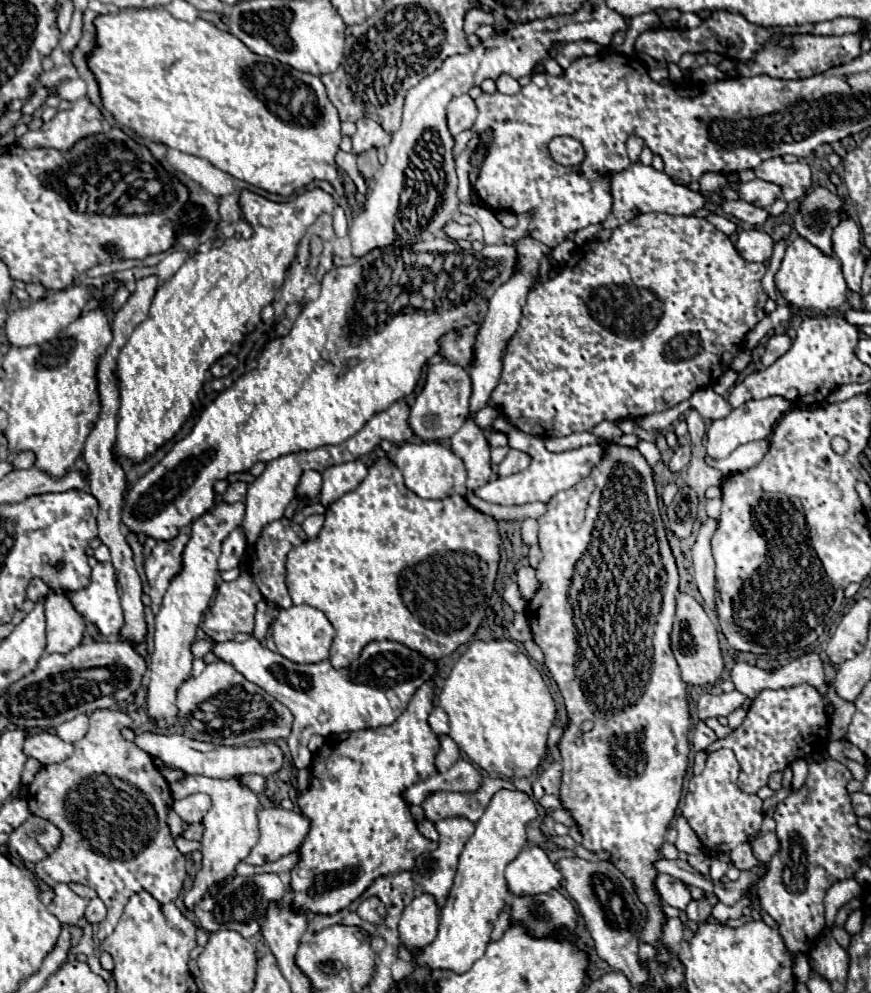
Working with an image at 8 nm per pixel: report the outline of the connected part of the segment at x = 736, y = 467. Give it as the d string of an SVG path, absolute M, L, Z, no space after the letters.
M752 441L748 445L740 445L740 449L736 449L728 459L706 457L706 463L714 469L720 469L724 475L744 473L744 471L756 467L764 459L768 449L770 449L768 441Z

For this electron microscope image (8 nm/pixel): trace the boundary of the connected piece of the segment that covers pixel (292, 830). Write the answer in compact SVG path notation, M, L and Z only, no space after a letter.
M282 807L258 809L260 839L252 853L244 859L250 865L264 865L276 861L292 851L298 851L310 831L310 819L298 811L286 811Z

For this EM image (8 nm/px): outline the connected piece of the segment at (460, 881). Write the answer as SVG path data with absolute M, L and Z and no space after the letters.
M502 789L492 797L484 815L476 823L474 835L468 839L460 855L454 885L442 907L438 937L430 945L412 953L416 967L426 967L432 971L450 969L462 975L474 965L474 961L484 955L492 925L498 919L498 913L502 911L504 899L508 895L504 869L526 845L526 823L536 815L538 811L534 801L522 791Z

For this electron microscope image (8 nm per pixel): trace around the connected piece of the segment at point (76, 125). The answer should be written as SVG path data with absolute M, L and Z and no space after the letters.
M80 97L70 105L70 109L60 111L52 121L44 123L36 131L28 131L22 135L22 145L28 149L34 147L54 147L54 149L70 149L78 139L88 137L92 133L102 131L102 119L86 119L86 111L90 107L88 97Z

